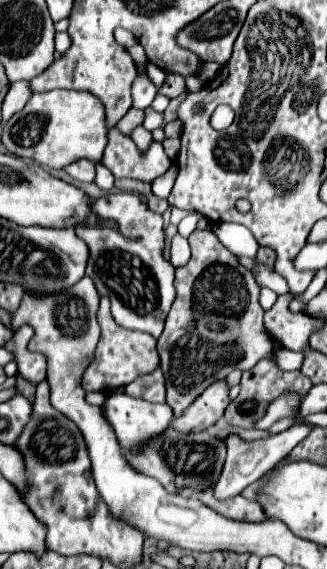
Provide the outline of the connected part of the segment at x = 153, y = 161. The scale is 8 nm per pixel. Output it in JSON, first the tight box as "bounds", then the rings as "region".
{"bounds":[101,127,173,183],"region":[[[115,127],[109,131],[109,143],[107,143],[101,163],[117,179],[131,177],[131,179],[141,179],[149,183],[157,179],[159,175],[163,175],[173,165],[173,161],[165,155],[161,143],[153,141],[149,151],[141,155],[135,143]]]}

